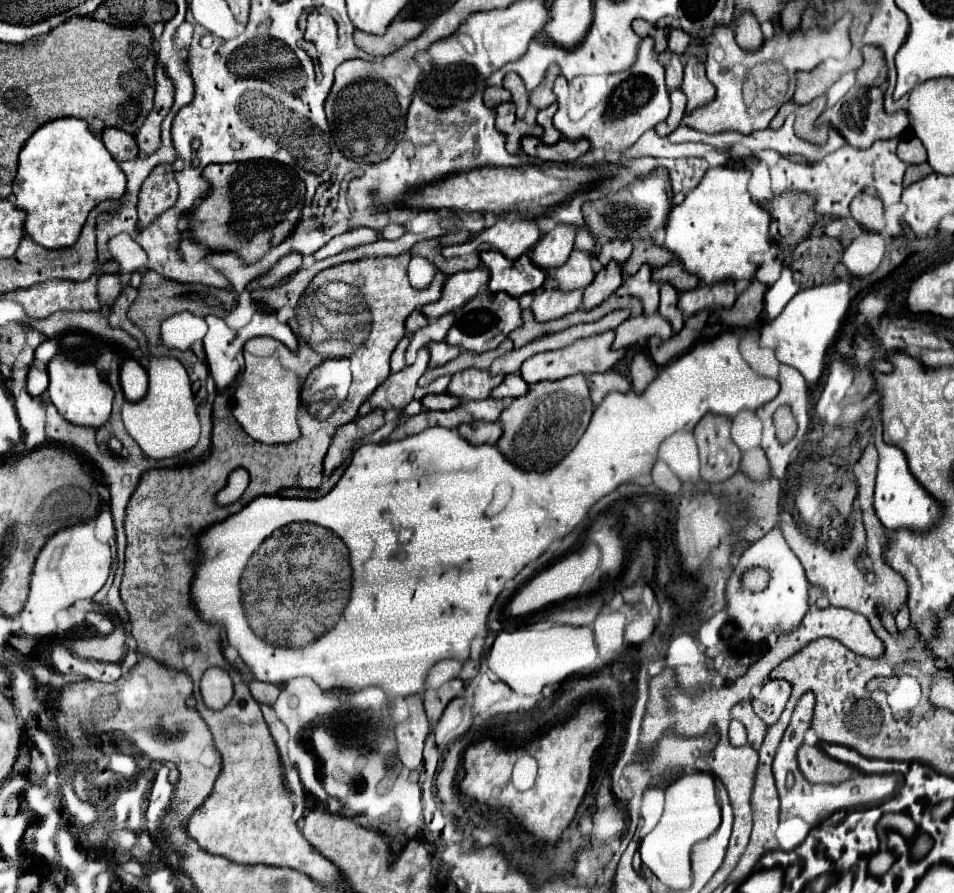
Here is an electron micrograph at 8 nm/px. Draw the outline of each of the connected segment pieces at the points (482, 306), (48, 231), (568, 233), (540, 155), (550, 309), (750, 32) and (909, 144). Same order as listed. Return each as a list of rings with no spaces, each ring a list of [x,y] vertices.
[[[501,292],[495,294],[493,300],[473,298],[467,304],[463,304],[459,310],[455,310],[453,314],[465,314],[465,318],[459,316],[455,320],[455,324],[445,336],[445,344],[459,346],[461,350],[469,350],[475,354],[497,348],[509,336],[509,332],[513,332],[521,324],[521,308],[517,298],[511,298],[509,294],[501,294]]]
[[[57,118],[45,122],[35,130],[35,134],[31,134],[31,138],[23,144],[19,152],[19,170],[13,180],[15,206],[27,214],[23,222],[23,232],[45,248],[65,248],[75,244],[89,210],[103,200],[119,200],[123,192],[125,174],[107,152],[101,138],[91,134],[87,122],[79,118]]]
[[[555,226],[533,246],[531,262],[547,272],[563,266],[573,250],[573,240],[575,226]]]
[[[523,138],[521,148],[529,158],[537,158],[541,162],[561,162],[561,164],[575,164],[591,146],[589,142],[583,140],[559,140],[553,146],[547,146],[543,142],[535,144],[535,138]]]
[[[543,290],[535,296],[531,310],[537,322],[547,322],[561,318],[565,314],[571,314],[581,308],[581,296],[583,290],[573,292],[561,292],[561,290]]]
[[[743,14],[737,28],[739,30],[735,30],[735,40],[745,52],[755,52],[759,50],[759,46],[763,46],[761,26],[751,14]]]
[[[915,136],[899,142],[897,156],[899,156],[903,162],[907,162],[907,164],[921,164],[921,162],[927,160],[927,152],[923,150],[923,144],[921,144],[919,138],[915,138]]]

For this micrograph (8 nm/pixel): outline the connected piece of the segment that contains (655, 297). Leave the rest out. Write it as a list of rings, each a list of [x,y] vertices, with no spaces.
[[[641,266],[635,276],[625,278],[617,288],[615,296],[633,296],[639,298],[643,306],[643,316],[651,316],[659,306],[659,284],[651,282],[651,266]]]

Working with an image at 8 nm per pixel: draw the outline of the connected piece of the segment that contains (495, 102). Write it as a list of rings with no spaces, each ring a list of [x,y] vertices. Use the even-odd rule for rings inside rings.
[[[487,88],[485,90],[485,106],[491,106],[491,108],[497,108],[499,104],[503,102],[509,102],[511,100],[511,94],[505,90],[505,88]]]

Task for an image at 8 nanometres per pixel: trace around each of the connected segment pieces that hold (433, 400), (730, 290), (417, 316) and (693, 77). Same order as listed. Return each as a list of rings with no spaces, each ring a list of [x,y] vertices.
[[[429,394],[421,400],[421,404],[425,410],[451,410],[459,404],[459,398],[449,394]]]
[[[721,282],[713,286],[697,286],[695,290],[679,294],[679,310],[685,316],[693,316],[703,308],[729,308],[735,302],[735,288],[733,282]]]
[[[415,310],[415,312],[409,314],[409,318],[405,320],[405,330],[407,330],[407,332],[415,332],[415,330],[427,326],[427,322],[429,322],[429,320],[427,320],[419,310]]]
[[[689,58],[685,64],[683,86],[681,90],[687,96],[687,114],[709,104],[715,98],[715,88],[705,76],[705,66],[697,58]]]

